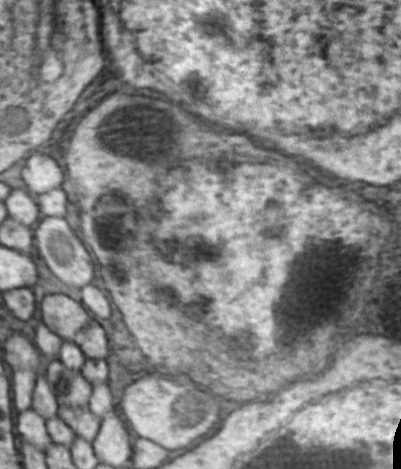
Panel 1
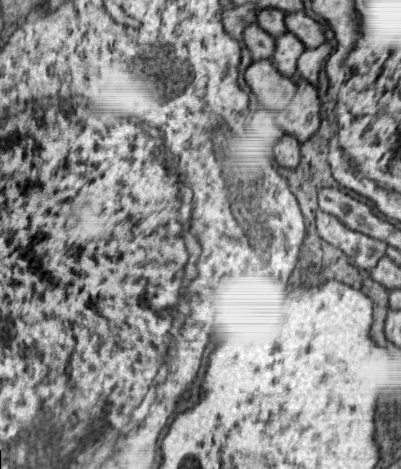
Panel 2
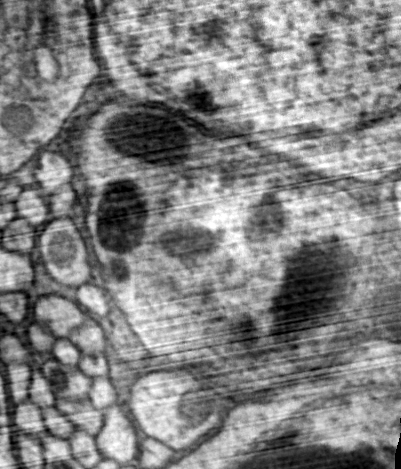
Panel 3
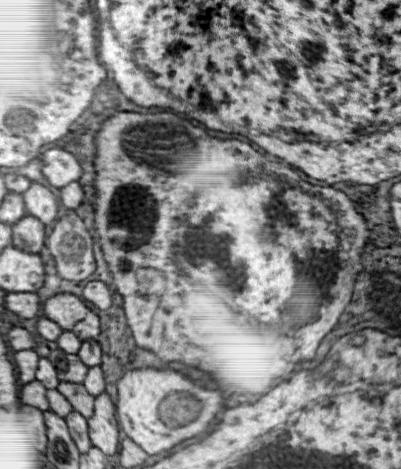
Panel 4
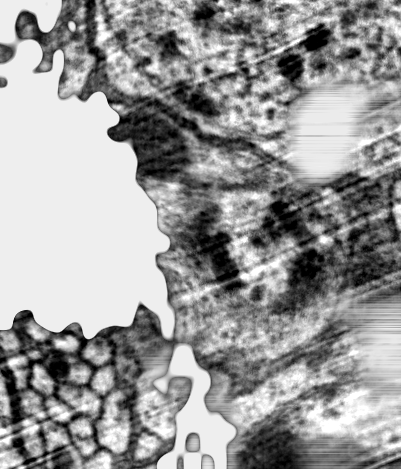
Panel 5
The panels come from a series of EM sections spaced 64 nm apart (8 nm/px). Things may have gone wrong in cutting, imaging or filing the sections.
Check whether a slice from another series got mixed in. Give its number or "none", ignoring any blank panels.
2

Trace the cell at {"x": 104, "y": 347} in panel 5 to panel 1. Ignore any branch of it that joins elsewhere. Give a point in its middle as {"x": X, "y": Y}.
{"x": 95, "y": 371}

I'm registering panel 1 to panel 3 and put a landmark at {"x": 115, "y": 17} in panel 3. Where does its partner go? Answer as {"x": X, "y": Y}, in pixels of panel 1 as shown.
{"x": 120, "y": 5}

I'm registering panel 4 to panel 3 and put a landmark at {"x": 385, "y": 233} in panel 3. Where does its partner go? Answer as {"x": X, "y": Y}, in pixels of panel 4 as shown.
{"x": 385, "y": 230}

